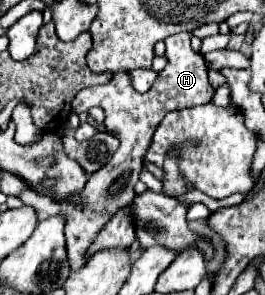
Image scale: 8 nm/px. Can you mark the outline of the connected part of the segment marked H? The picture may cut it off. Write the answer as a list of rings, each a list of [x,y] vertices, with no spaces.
[[[181,32],[173,34],[171,40],[167,38],[168,63],[157,76],[153,88],[149,92],[137,92],[131,84],[129,72],[117,72],[109,84],[93,86],[81,90],[73,100],[73,112],[81,114],[87,112],[91,106],[101,106],[105,110],[105,128],[109,134],[121,140],[119,150],[113,154],[113,158],[91,178],[87,180],[85,188],[77,194],[69,194],[69,200],[65,198],[53,198],[39,192],[23,192],[21,200],[23,204],[33,204],[41,216],[55,216],[65,214],[67,226],[65,226],[65,238],[67,238],[67,256],[69,266],[73,272],[81,270],[85,266],[85,252],[93,244],[93,238],[103,230],[103,226],[123,208],[127,206],[137,194],[135,184],[139,180],[139,172],[143,168],[143,156],[149,148],[149,142],[153,138],[155,128],[163,120],[163,116],[169,110],[181,110],[181,108],[193,108],[211,102],[213,88],[209,86],[208,68],[204,58],[193,52],[191,48],[191,34]]]

